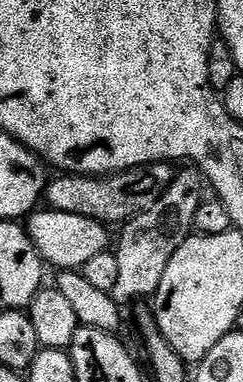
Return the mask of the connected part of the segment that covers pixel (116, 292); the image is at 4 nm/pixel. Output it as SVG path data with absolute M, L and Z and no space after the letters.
M180 170L174 176L168 188L161 193L160 199L150 205L147 211L133 217L120 228L121 233L118 241L116 238L113 251L116 255L118 278L112 291L113 297L120 305L127 305L141 297L150 298L158 290L167 264L187 236L195 213L201 206L203 194L198 174L194 170L186 170Z

